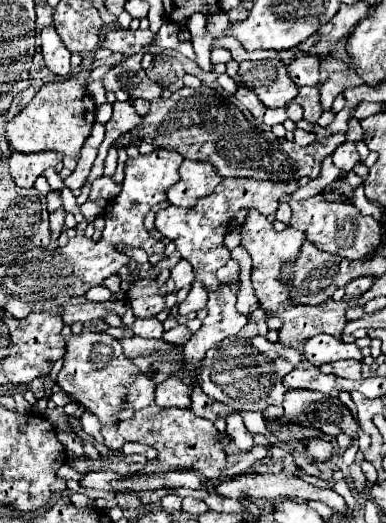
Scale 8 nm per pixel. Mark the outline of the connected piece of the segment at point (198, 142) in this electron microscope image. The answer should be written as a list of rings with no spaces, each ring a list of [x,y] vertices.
[[[205,84],[195,92],[193,88],[181,88],[169,98],[151,100],[151,108],[143,120],[131,132],[123,134],[123,138],[119,136],[115,148],[127,148],[135,142],[135,138],[149,142],[155,148],[175,150],[189,160],[209,162],[223,178],[235,176],[259,180],[313,180],[321,172],[323,158],[331,156],[335,148],[345,142],[345,134],[331,134],[327,138],[319,138],[307,148],[291,146],[289,140],[279,140],[271,130],[259,130],[257,126],[249,124],[249,120],[231,100],[221,98]]]

